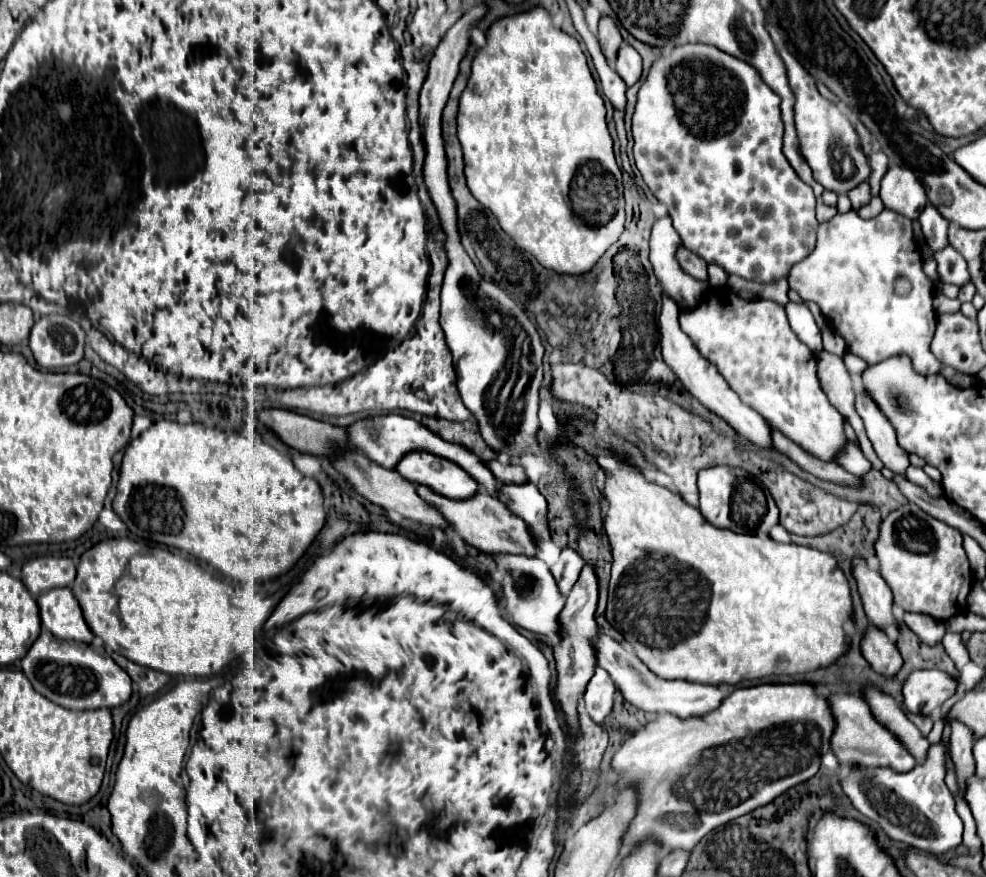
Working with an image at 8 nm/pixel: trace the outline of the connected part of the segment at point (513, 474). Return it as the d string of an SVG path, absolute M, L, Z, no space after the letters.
M497 460L487 462L491 472L497 476L497 480L501 480L503 484L525 484L529 480L529 476L525 474L523 466L513 466L513 464L501 464Z

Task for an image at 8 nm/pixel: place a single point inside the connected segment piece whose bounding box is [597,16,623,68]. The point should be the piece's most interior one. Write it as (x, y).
(609, 36)

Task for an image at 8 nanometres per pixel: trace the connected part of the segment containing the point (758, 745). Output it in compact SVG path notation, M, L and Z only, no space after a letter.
M797 682L797 684L757 684L757 686L751 686L751 688L739 688L735 690L733 694L729 694L725 698L725 704L721 704L721 708L717 708L717 712L713 712L713 716L705 716L705 720L677 720L677 716L659 716L657 720L653 720L651 724L645 726L645 730L639 730L635 736L631 736L623 746L621 750L613 756L613 770L615 772L623 772L625 780L629 784L637 784L637 790L639 790L639 812L633 820L633 824L629 826L629 832L625 834L625 840L623 840L623 848L621 848L621 856L625 852L629 852L635 844L639 844L641 840L645 840L645 836L649 838L655 838L659 840L665 850L673 850L673 848L693 848L705 834L709 834L711 830L715 830L717 826L723 826L743 814L749 814L753 812L755 808L759 806L765 806L769 802L773 802L777 796L781 796L783 792L787 792L789 788L813 778L819 770L819 764L821 764L821 748L827 746L825 738L829 738L835 730L835 718L833 718L833 712L831 712L831 706L827 702L827 696L823 694L817 694L815 686L811 682Z

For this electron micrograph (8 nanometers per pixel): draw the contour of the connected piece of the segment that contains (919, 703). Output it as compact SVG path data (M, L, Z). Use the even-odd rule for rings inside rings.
M915 670L905 678L903 704L911 714L935 714L955 694L957 680L941 670Z

